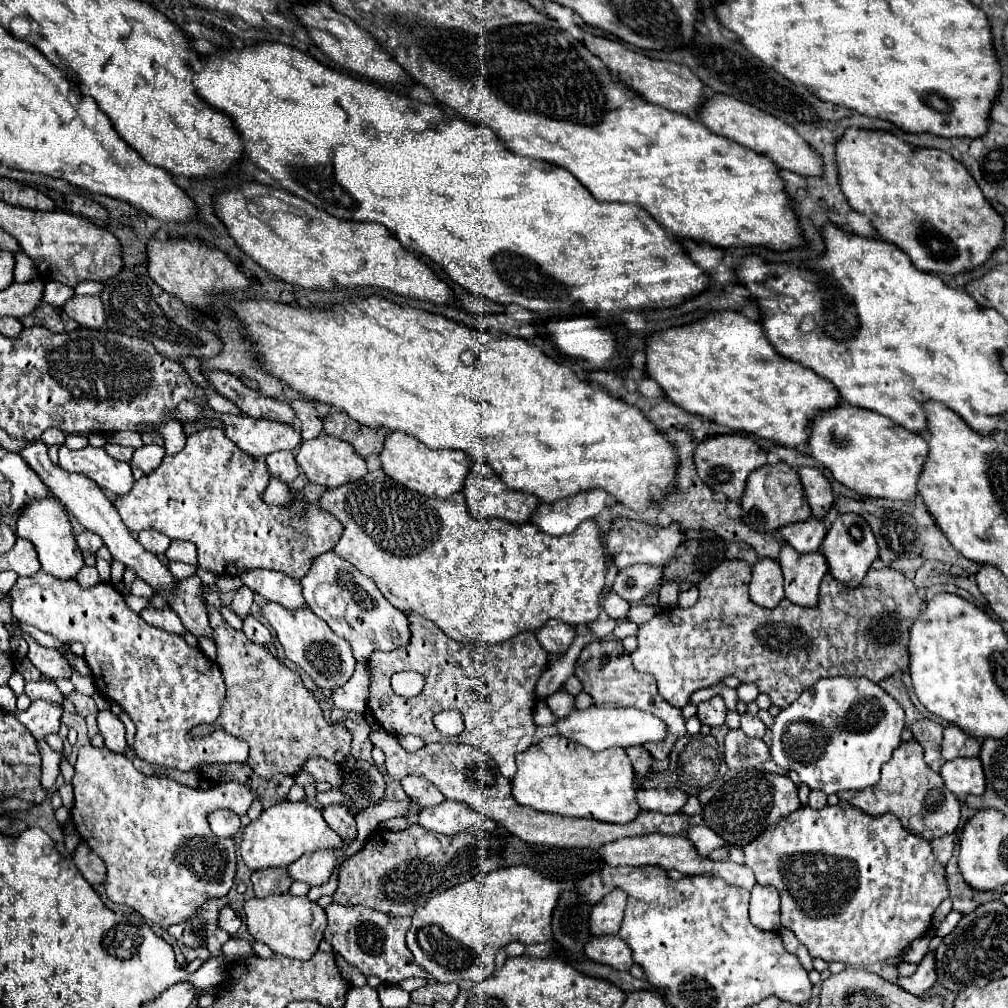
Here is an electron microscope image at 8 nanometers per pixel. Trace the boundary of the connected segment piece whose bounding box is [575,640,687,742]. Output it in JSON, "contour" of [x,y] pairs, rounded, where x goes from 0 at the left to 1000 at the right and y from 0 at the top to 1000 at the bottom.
{"contour":[[[590,635],[582,639],[570,657],[570,671],[576,675],[578,685],[586,688],[590,700],[618,700],[618,702],[626,700],[632,704],[646,706],[664,720],[664,728],[668,730],[668,736],[682,728],[680,714],[676,712],[674,702],[668,702],[666,698],[656,694],[648,671],[630,667],[624,655],[624,647],[612,635]]]}

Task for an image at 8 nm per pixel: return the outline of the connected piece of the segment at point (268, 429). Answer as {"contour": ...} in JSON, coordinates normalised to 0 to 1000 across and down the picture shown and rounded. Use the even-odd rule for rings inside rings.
{"contour":[[[207,405],[207,413],[215,413],[223,421],[223,431],[231,437],[241,448],[259,454],[275,446],[293,446],[299,440],[299,431],[287,421],[255,417],[247,413],[231,411],[213,411]]]}

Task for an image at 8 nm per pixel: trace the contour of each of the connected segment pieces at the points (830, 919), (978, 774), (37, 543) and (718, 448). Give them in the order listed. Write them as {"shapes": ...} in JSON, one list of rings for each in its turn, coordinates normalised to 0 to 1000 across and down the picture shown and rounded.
{"shapes":[[[[803,800],[791,802],[787,808],[783,808],[775,817],[769,817],[767,821],[761,821],[757,827],[753,827],[745,837],[737,841],[739,847],[739,859],[743,859],[749,867],[751,877],[765,877],[775,887],[775,917],[777,921],[785,923],[803,942],[807,950],[816,950],[818,954],[834,952],[842,958],[860,958],[866,954],[876,954],[880,950],[894,948],[898,940],[904,938],[904,935],[912,929],[916,929],[924,921],[924,911],[928,901],[941,889],[939,877],[938,877],[938,859],[930,857],[924,839],[920,833],[912,833],[912,829],[906,829],[904,825],[898,825],[894,821],[894,815],[886,808],[876,810],[862,810],[854,802],[832,802],[832,800],[818,800],[814,804],[805,804]]],[[[947,752],[934,760],[932,764],[936,778],[947,790],[957,792],[961,788],[971,790],[977,784],[977,770],[971,752]]],[[[55,492],[29,496],[25,500],[25,504],[19,508],[15,530],[19,534],[29,536],[35,542],[43,567],[47,567],[55,573],[61,573],[61,575],[68,575],[68,573],[74,573],[76,567],[80,565],[82,550],[80,550],[78,542],[74,540],[74,530],[72,530],[70,518],[68,518],[66,504]]],[[[725,429],[703,433],[695,440],[691,440],[688,458],[689,458],[693,474],[707,488],[717,488],[723,496],[735,496],[741,472],[753,462],[761,459],[761,449],[755,446],[755,442],[746,434],[733,429]]]]}

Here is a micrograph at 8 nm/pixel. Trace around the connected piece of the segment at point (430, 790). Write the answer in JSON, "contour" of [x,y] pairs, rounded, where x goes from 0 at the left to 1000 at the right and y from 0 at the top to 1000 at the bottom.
{"contour":[[[402,770],[398,772],[398,780],[406,792],[410,792],[418,802],[438,798],[441,792],[439,788],[420,770]]]}

